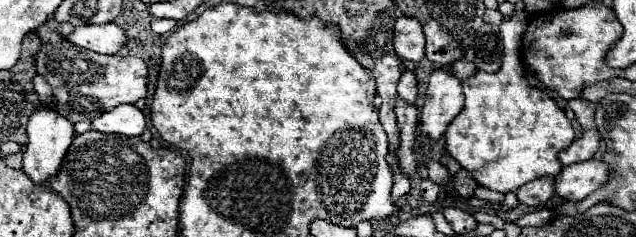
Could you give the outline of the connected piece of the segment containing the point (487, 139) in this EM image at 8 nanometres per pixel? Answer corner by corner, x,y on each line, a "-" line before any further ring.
504,52
504,66
496,74
476,70
462,86
466,100
462,112
446,130
446,150
480,186
516,192
534,178
562,172
558,152
572,144
574,128
546,92
528,84
520,72
520,54

